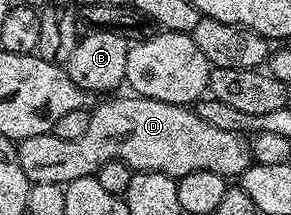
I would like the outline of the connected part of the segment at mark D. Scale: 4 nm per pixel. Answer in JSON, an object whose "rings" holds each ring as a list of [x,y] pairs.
{"rings":[[[111,96],[100,101],[103,103],[91,110],[89,129],[78,140],[61,140],[53,133],[22,139],[17,146],[21,172],[25,172],[32,184],[66,184],[73,180],[92,177],[106,162],[123,162],[130,166],[132,171],[152,170],[168,174],[176,180],[189,176],[189,172],[217,172],[231,180],[234,179],[234,174],[235,177],[242,176],[253,165],[251,143],[246,137],[242,138],[242,133],[234,134],[223,126],[214,126],[213,123],[206,122],[201,115],[194,114],[194,109],[165,104],[152,98],[115,97],[119,96]]]}

